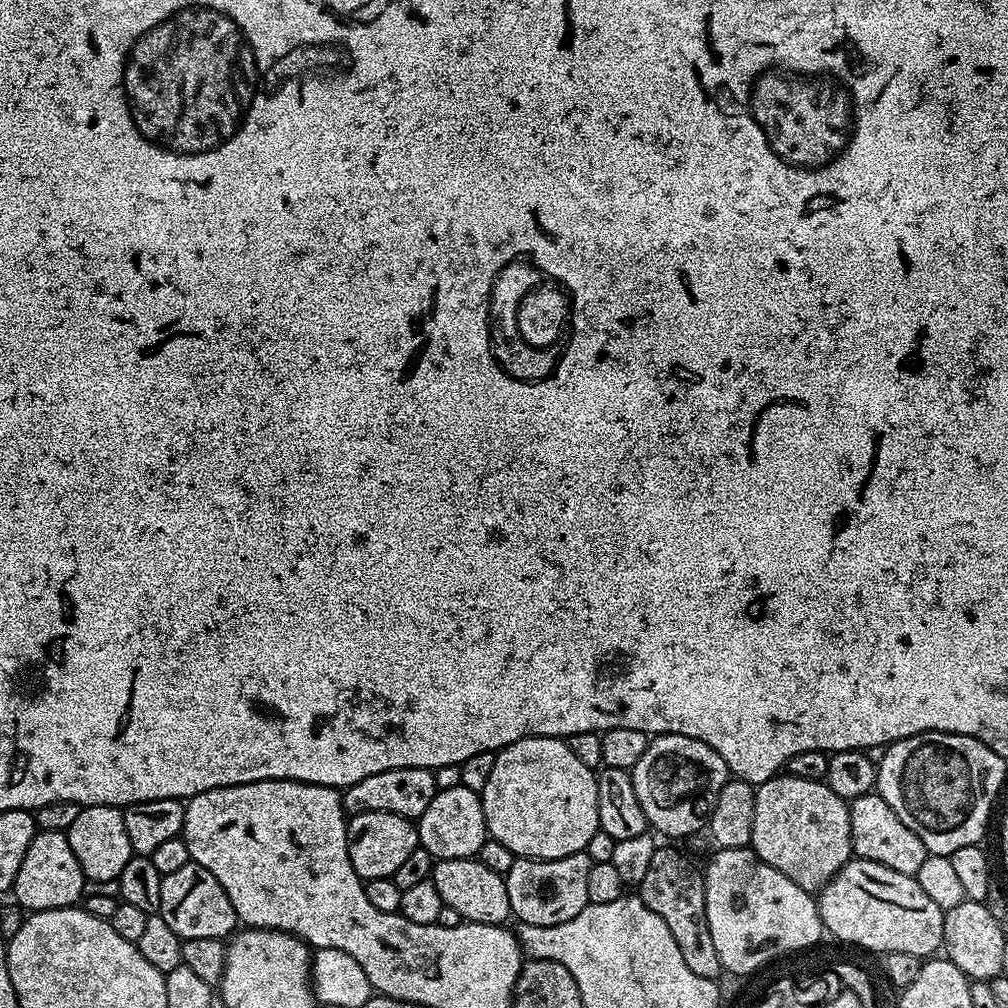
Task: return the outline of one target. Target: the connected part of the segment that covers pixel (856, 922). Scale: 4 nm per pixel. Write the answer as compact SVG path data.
M849 860L819 889L818 907L820 921L829 933L879 954L901 952L928 958L939 953L944 943L944 912L918 886L916 877L898 874L878 862Z

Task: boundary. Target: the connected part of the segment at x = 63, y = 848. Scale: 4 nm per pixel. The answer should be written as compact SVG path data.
M37 831L35 838L26 850L26 858L22 858L22 866L18 866L16 881L10 889L16 895L15 903L21 909L32 912L45 912L55 908L71 908L81 903L85 895L86 881L82 866L78 866L78 858L74 858L74 850L70 850L70 842L63 831Z

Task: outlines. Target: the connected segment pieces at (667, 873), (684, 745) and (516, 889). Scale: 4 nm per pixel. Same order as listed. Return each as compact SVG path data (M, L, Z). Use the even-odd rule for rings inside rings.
M657 847L646 876L638 884L638 895L642 903L650 906L650 910L654 910L654 914L670 926L670 934L674 934L682 950L682 958L686 958L686 966L690 966L694 974L702 974L702 978L716 980L722 969L718 950L714 950L714 938L710 938L710 926L706 922L701 869L696 869L676 848Z
M656 734L648 741L646 754L638 758L638 762L630 770L634 794L638 794L638 802L642 806L644 816L649 825L660 833L672 838L688 836L707 825L709 816L714 810L714 802L718 802L718 794L722 786L730 779L726 762L706 742L698 742L682 734Z
M587 851L570 854L566 858L557 860L530 860L527 858L513 859L510 870L504 876L506 894L510 894L510 913L517 916L520 924L533 924L534 926L558 926L562 922L570 922L588 904L586 894L586 878L590 878L592 859Z

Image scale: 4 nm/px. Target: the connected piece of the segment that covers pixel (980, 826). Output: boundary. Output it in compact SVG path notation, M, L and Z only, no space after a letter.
M924 732L887 745L885 757L876 770L875 791L888 803L890 810L918 834L925 853L950 858L954 850L983 841L984 830L994 812L992 803L1004 784L1004 768L1004 759L981 740L949 732Z

